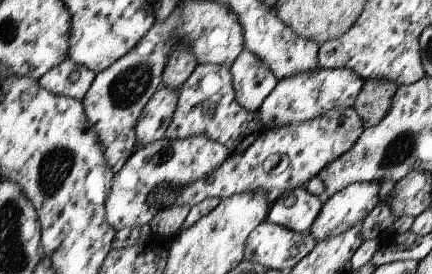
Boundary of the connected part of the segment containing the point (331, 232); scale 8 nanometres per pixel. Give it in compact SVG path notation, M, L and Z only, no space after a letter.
M379 182L353 183L324 199L325 206L307 234L322 241L342 235L365 220L379 200Z

